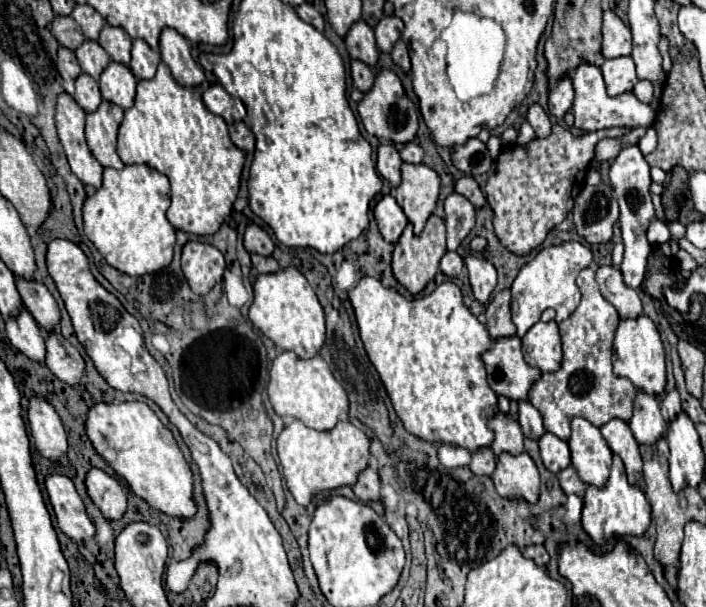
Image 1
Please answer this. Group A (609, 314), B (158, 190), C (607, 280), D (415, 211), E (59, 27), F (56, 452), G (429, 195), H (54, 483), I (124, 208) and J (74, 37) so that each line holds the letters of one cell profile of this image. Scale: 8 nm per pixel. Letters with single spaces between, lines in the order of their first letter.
A
B I
C
D G
E J
F
H

